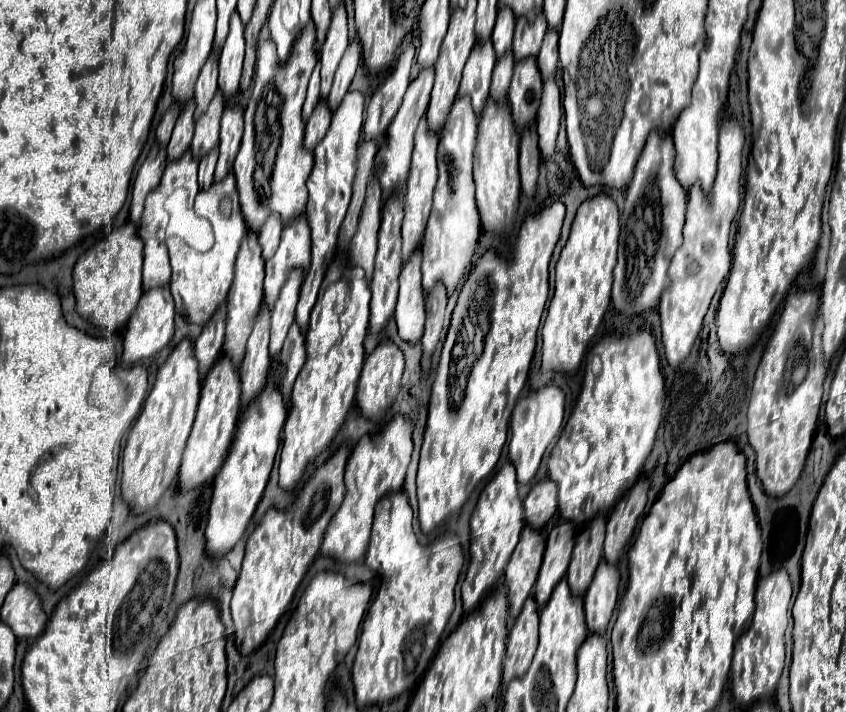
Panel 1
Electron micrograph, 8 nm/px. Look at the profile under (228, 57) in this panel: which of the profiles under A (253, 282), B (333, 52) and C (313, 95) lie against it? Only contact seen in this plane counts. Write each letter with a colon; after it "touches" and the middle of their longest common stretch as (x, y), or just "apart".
A: apart
B: apart
C: apart

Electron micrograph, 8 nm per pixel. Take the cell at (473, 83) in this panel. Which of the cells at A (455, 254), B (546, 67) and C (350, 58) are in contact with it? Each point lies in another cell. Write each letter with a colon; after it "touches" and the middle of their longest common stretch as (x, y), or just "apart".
A: touches (470, 103)
B: apart
C: apart

